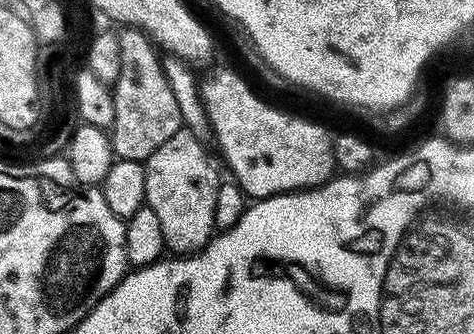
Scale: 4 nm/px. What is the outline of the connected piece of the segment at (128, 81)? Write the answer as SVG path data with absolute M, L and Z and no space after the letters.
M123 27L118 30L119 46L121 47L121 71L117 75L113 86L113 111L115 123L110 130L112 154L120 161L146 162L157 147L169 143L173 135L177 135L184 128L181 119L181 107L177 107L177 99L173 96L173 87L169 87L169 79L163 70L163 57L154 41L134 27Z

